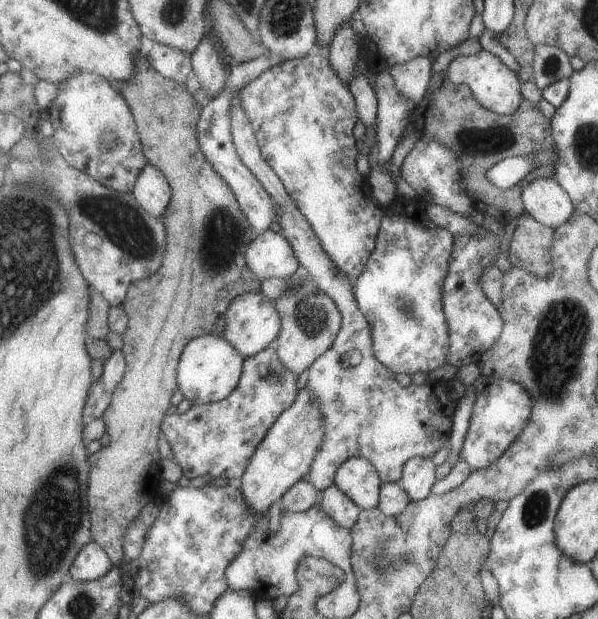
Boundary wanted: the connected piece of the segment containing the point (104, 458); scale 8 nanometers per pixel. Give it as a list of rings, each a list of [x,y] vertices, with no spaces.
[[[137,53],[134,56],[136,64],[136,73],[134,77],[123,82],[114,82],[114,86],[123,93],[126,97],[127,102],[130,104],[131,110],[134,112],[136,123],[138,124],[138,133],[142,138],[143,148],[145,149],[147,158],[151,164],[154,164],[157,168],[163,171],[163,174],[170,180],[172,186],[173,196],[170,202],[170,207],[167,212],[162,216],[163,222],[165,223],[168,239],[166,244],[166,251],[164,254],[164,261],[161,268],[156,272],[155,275],[148,279],[135,281],[128,290],[127,298],[124,300],[125,312],[130,318],[130,325],[125,333],[121,334],[124,338],[123,352],[126,354],[127,359],[127,370],[121,384],[117,387],[113,395],[111,406],[107,409],[104,414],[106,420],[107,432],[110,435],[110,443],[102,448],[99,452],[90,454],[90,467],[91,467],[91,492],[89,492],[90,502],[90,513],[92,516],[92,532],[94,540],[97,541],[105,552],[111,557],[115,566],[117,563],[123,562],[126,558],[126,550],[124,548],[124,539],[128,529],[140,518],[140,515],[151,503],[160,504],[162,498],[160,495],[160,487],[163,486],[163,480],[161,478],[161,469],[159,468],[159,462],[161,462],[162,454],[159,446],[160,432],[162,431],[162,424],[166,417],[165,412],[169,410],[171,406],[171,398],[173,394],[180,390],[178,381],[178,368],[180,360],[182,359],[183,351],[185,347],[198,336],[204,334],[223,334],[226,330],[226,324],[228,316],[227,311],[230,304],[242,294],[259,292],[262,290],[262,281],[251,269],[246,261],[246,250],[250,247],[250,244],[255,240],[257,236],[256,230],[253,228],[251,221],[247,218],[246,212],[243,212],[238,196],[235,191],[231,188],[231,185],[215,170],[215,167],[211,164],[211,161],[206,157],[203,152],[202,146],[198,139],[198,124],[202,110],[204,106],[190,93],[189,89],[181,84],[179,81],[171,80],[164,74],[161,74],[151,63],[149,56],[143,56],[143,54]]]

